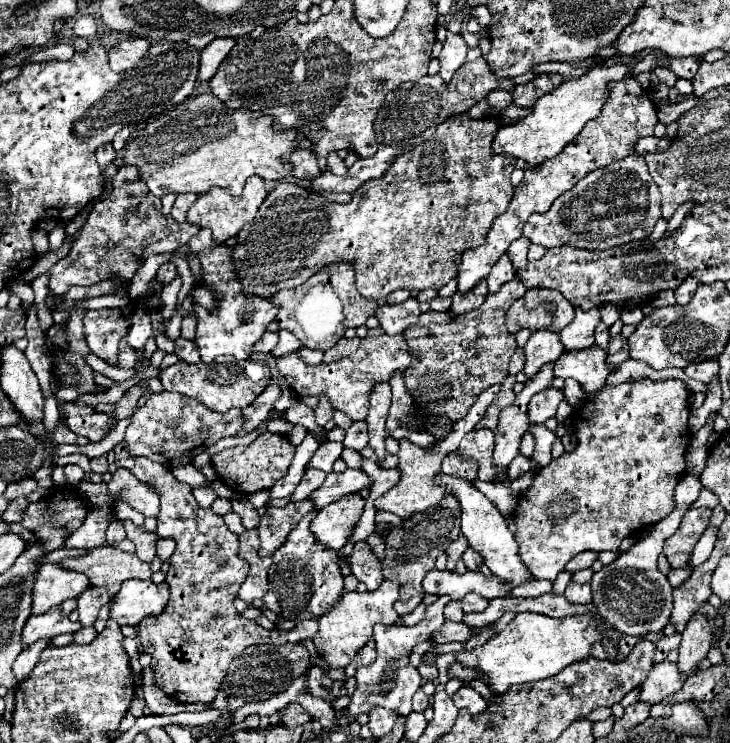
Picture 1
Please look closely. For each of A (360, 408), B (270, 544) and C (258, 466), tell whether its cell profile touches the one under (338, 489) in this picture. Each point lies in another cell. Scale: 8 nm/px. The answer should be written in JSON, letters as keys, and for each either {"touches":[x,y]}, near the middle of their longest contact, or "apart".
{"A":"apart","B":{"touches":[313,503]},"C":"apart"}

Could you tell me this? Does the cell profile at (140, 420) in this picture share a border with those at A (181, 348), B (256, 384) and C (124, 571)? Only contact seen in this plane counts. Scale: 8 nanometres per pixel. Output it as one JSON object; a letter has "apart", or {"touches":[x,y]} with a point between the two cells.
{"A":"apart","B":{"touches":[202,402]},"C":"apart"}

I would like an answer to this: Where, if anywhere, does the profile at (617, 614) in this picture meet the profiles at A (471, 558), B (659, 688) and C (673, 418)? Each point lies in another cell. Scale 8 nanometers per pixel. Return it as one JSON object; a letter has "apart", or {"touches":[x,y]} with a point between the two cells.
{"A":"apart","B":"apart","C":{"touches":[674,503]}}

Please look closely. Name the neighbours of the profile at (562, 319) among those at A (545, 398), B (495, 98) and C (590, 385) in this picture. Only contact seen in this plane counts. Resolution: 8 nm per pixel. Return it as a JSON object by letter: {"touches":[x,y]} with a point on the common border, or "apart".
{"A":"apart","B":"apart","C":"apart"}

